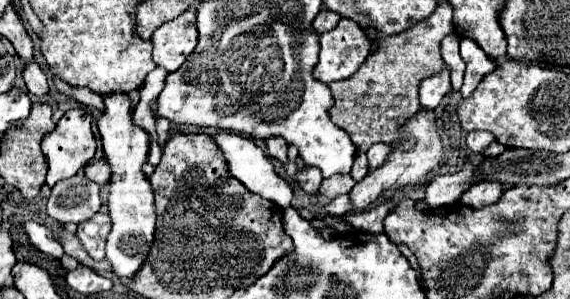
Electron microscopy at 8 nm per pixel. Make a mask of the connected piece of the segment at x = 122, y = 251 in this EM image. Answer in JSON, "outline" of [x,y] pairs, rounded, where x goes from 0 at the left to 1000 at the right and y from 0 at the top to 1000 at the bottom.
{"outline":[[[181,318],[184,371],[170,398],[170,425],[181,472],[184,538],[195,559],[195,632],[191,632],[191,726],[198,766],[188,799],[188,866],[209,926],[233,926],[261,853],[272,773],[272,686],[268,632],[251,579],[251,532],[261,518],[261,452],[247,425],[233,418],[233,358],[226,318]]]}

